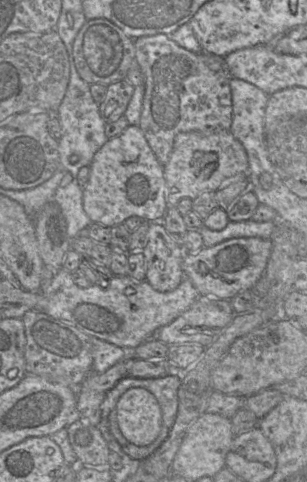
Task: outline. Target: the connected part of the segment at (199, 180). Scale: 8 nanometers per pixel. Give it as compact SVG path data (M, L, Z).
M215 131L212 133L183 132L176 135L173 149L166 165L163 166L166 182L167 210L174 207L183 198L194 200L206 191L216 192L225 183L237 175L248 175L248 158L243 145L230 131Z

